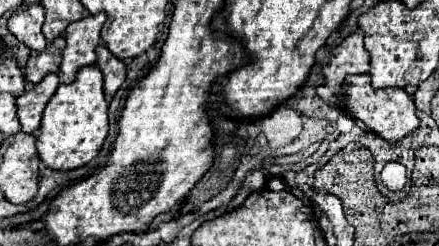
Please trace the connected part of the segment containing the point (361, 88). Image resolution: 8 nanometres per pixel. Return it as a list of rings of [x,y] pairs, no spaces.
[[[353,74],[345,78],[343,92],[347,96],[343,110],[349,112],[353,118],[365,122],[375,134],[389,142],[399,142],[419,126],[415,100],[403,88],[373,88],[367,74]]]

